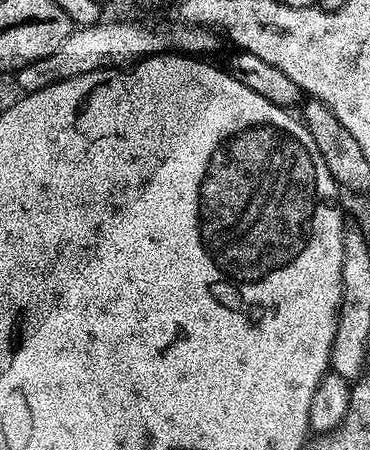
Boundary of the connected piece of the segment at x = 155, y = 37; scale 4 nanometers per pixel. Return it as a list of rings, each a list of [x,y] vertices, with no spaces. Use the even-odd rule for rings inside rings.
[[[103,19],[98,25],[81,25],[72,28],[69,39],[65,39],[65,43],[61,43],[61,47],[53,51],[53,55],[37,59],[18,70],[17,78],[24,94],[36,93],[55,81],[73,79],[77,75],[85,75],[98,69],[123,67],[144,57],[164,52],[167,48],[166,39],[151,29],[142,29],[131,21]]]

